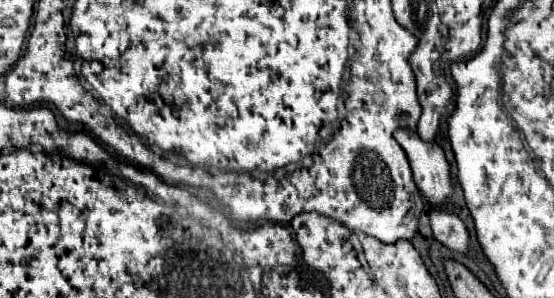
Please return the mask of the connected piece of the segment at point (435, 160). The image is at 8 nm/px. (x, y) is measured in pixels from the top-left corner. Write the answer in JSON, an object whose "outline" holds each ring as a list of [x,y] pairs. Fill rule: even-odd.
{"outline":[[[398,129],[394,133],[394,139],[408,155],[418,189],[426,195],[430,203],[444,203],[452,193],[452,185],[450,165],[446,161],[442,147],[434,141],[420,139],[420,135],[410,129]]]}

